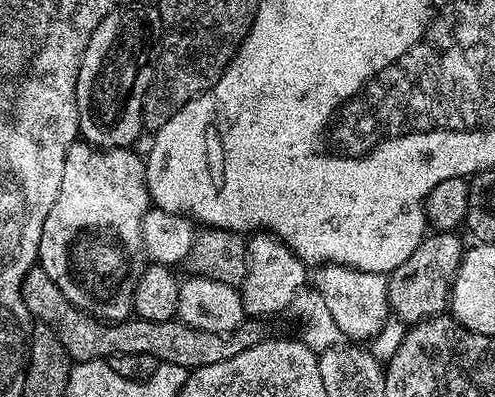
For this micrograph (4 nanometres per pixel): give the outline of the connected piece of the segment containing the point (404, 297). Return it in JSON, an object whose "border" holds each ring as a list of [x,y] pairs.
{"border":[[[436,231],[428,235],[417,246],[417,250],[405,262],[401,262],[401,266],[397,266],[389,273],[387,297],[392,317],[410,326],[448,311],[451,286],[465,251],[465,244],[462,244],[455,235],[454,231]]]}

